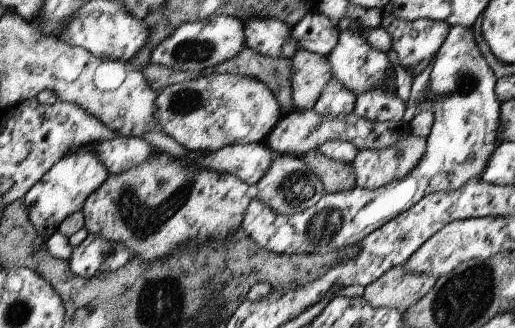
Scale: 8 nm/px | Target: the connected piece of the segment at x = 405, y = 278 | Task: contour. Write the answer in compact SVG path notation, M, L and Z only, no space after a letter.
M404 264L390 268L386 274L364 287L362 300L372 308L396 308L406 312L413 304L422 300L436 284L435 276L408 274Z

